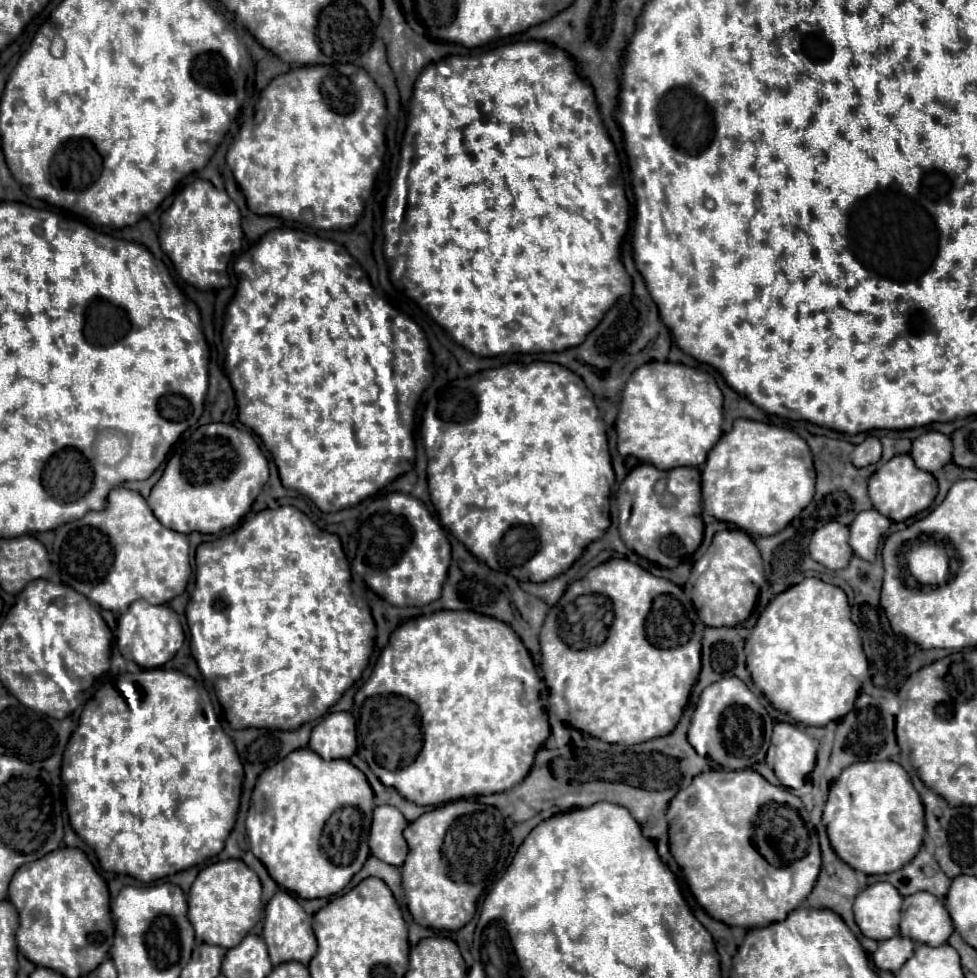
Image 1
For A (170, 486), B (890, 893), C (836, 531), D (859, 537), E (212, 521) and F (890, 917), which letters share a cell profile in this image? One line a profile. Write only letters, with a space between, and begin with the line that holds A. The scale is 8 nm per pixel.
A E
B F
C
D

